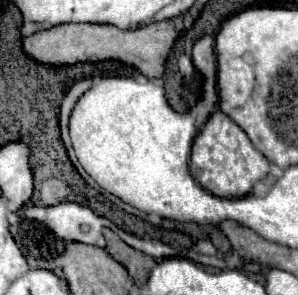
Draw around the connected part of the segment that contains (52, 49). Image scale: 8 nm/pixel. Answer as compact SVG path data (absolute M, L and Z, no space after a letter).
M170 18L162 22L152 22L148 26L136 30L120 30L110 24L58 24L50 30L36 32L24 38L24 50L28 56L42 64L64 66L64 64L78 64L78 62L102 62L102 60L120 60L128 66L138 68L148 78L162 78L164 64L174 40L182 34L184 24L180 18Z

